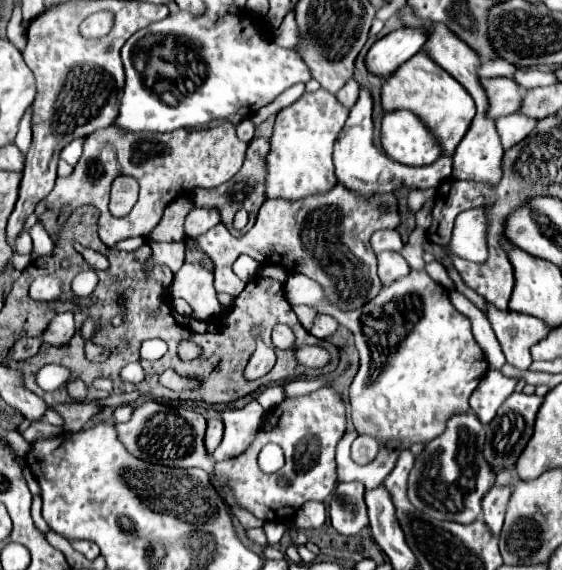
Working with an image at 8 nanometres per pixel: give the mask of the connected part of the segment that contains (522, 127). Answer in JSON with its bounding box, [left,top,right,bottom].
[497,112,537,148]

